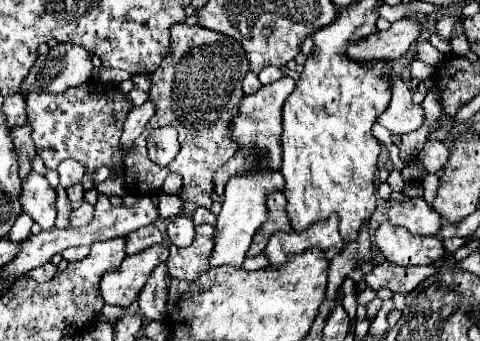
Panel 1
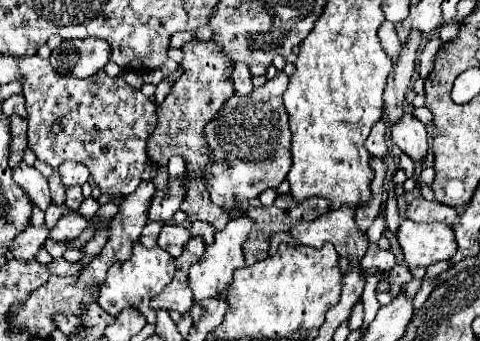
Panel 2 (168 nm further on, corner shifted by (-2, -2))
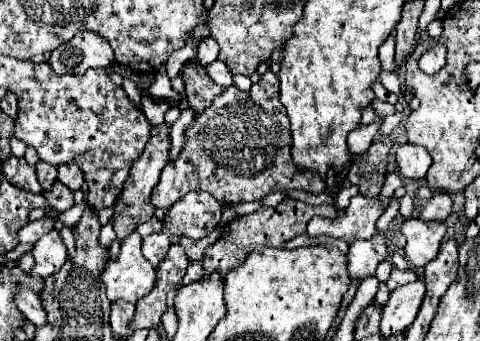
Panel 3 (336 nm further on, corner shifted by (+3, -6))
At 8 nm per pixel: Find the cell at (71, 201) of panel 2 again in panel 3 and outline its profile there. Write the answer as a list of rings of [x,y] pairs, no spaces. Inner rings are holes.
[[[55,181],[49,191],[43,191],[43,197],[55,211],[67,211],[73,205],[73,191],[69,191],[69,187],[61,185],[59,181]]]

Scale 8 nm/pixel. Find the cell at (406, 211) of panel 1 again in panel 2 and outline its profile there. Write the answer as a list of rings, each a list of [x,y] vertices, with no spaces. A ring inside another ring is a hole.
[[[418,197],[406,207],[404,217],[414,223],[446,223],[452,227],[458,221],[458,211],[454,211],[452,207],[444,207],[438,201],[426,201]]]

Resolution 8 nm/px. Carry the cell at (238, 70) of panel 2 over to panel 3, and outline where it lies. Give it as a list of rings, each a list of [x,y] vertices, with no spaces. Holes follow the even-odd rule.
[[[219,59],[213,61],[213,63],[209,63],[209,65],[205,65],[205,71],[207,71],[207,75],[209,75],[217,85],[221,85],[221,87],[229,87],[229,85],[233,83],[229,69],[227,69],[225,63],[221,63]]]

